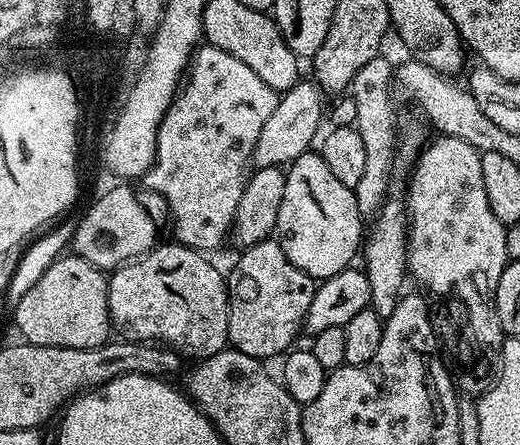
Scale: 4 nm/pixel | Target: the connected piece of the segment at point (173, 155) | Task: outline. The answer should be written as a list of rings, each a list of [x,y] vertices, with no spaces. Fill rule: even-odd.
[[[199,44],[190,59],[190,68],[180,92],[174,98],[169,111],[158,128],[156,155],[152,167],[144,174],[146,185],[158,197],[170,204],[170,217],[174,220],[173,240],[189,249],[210,251],[218,249],[234,228],[234,217],[240,207],[242,189],[248,182],[248,168],[251,164],[256,141],[272,111],[276,111],[279,94],[275,93],[252,67],[240,63],[236,55],[220,51],[215,45]]]

